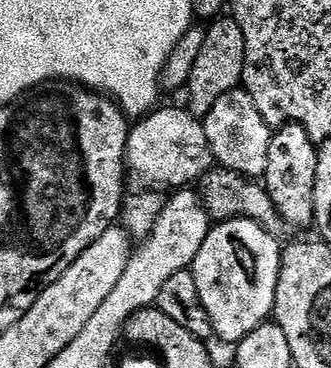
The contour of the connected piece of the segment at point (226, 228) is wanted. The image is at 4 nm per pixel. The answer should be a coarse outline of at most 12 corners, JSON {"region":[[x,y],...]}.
{"region":[[249,220],[209,227],[190,270],[213,333],[272,316],[280,243]]}

